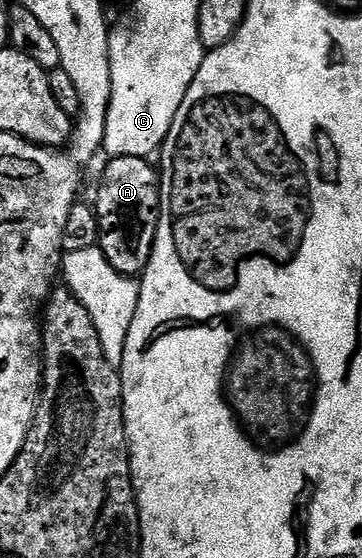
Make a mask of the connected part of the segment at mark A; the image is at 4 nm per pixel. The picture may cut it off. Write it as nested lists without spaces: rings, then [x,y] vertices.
[[[113,157],[106,162],[103,178],[99,181],[99,194],[93,200],[99,217],[98,248],[118,273],[138,278],[151,258],[159,226],[160,174],[145,157]]]

